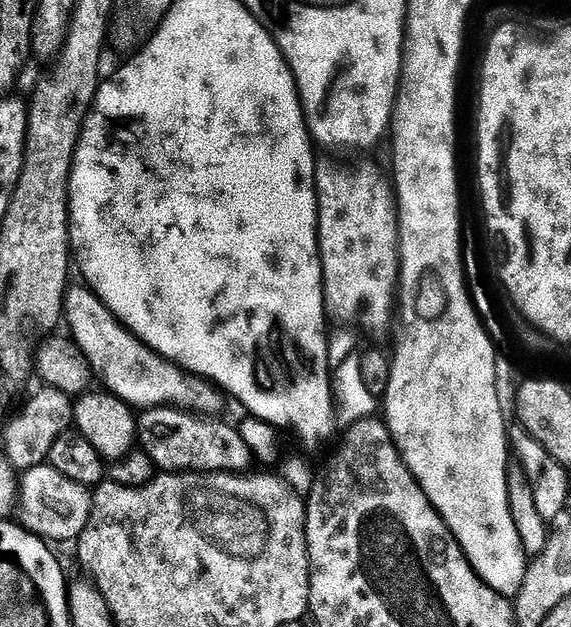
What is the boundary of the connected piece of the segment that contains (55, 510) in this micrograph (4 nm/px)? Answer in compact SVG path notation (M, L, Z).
M48 462L27 470L19 480L20 523L29 531L37 533L42 540L76 541L83 534L93 509L93 494L79 482L63 478Z

